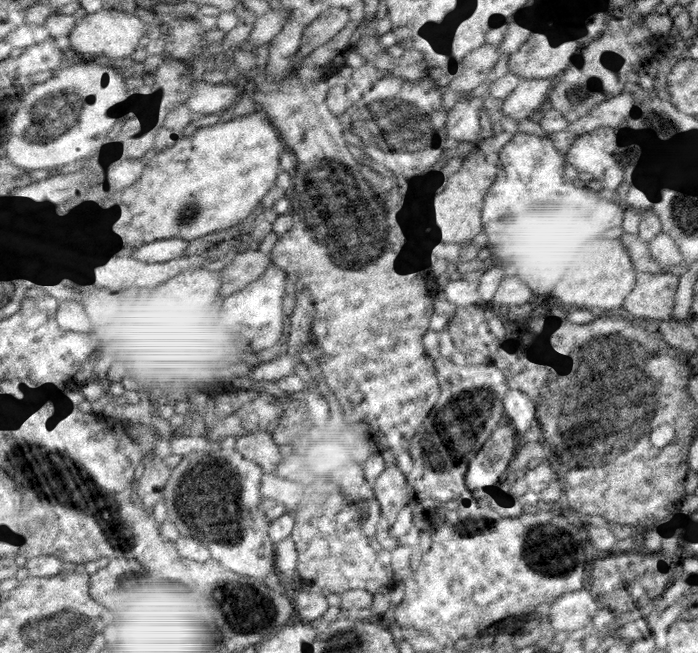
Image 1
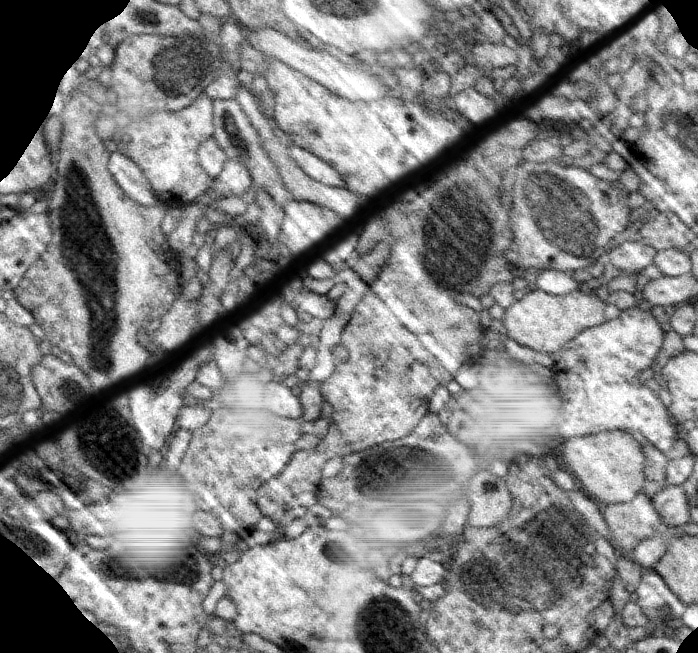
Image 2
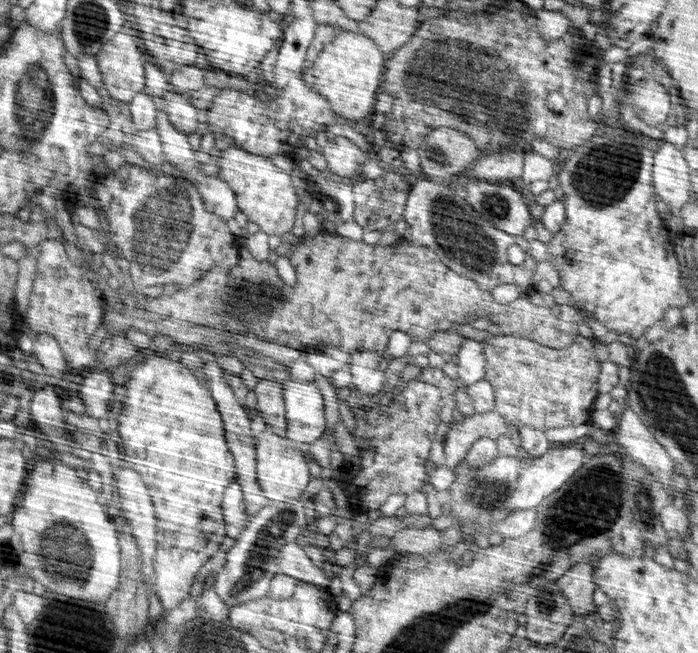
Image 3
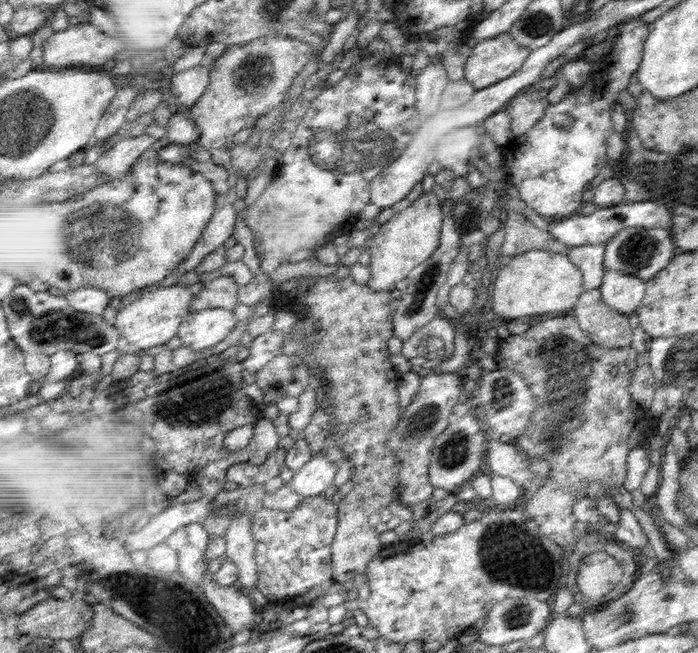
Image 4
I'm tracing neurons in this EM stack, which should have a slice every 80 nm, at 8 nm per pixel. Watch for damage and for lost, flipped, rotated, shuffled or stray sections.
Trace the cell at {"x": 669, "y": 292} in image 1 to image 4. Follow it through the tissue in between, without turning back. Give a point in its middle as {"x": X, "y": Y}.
{"x": 606, "y": 329}

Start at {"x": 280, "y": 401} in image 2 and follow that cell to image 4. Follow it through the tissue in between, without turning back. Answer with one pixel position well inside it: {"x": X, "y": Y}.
{"x": 317, "y": 476}

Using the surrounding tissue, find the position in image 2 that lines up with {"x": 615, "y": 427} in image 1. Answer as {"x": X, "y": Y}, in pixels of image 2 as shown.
{"x": 519, "y": 590}

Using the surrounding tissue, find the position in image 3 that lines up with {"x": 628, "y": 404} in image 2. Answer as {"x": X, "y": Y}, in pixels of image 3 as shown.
{"x": 289, "y": 83}

